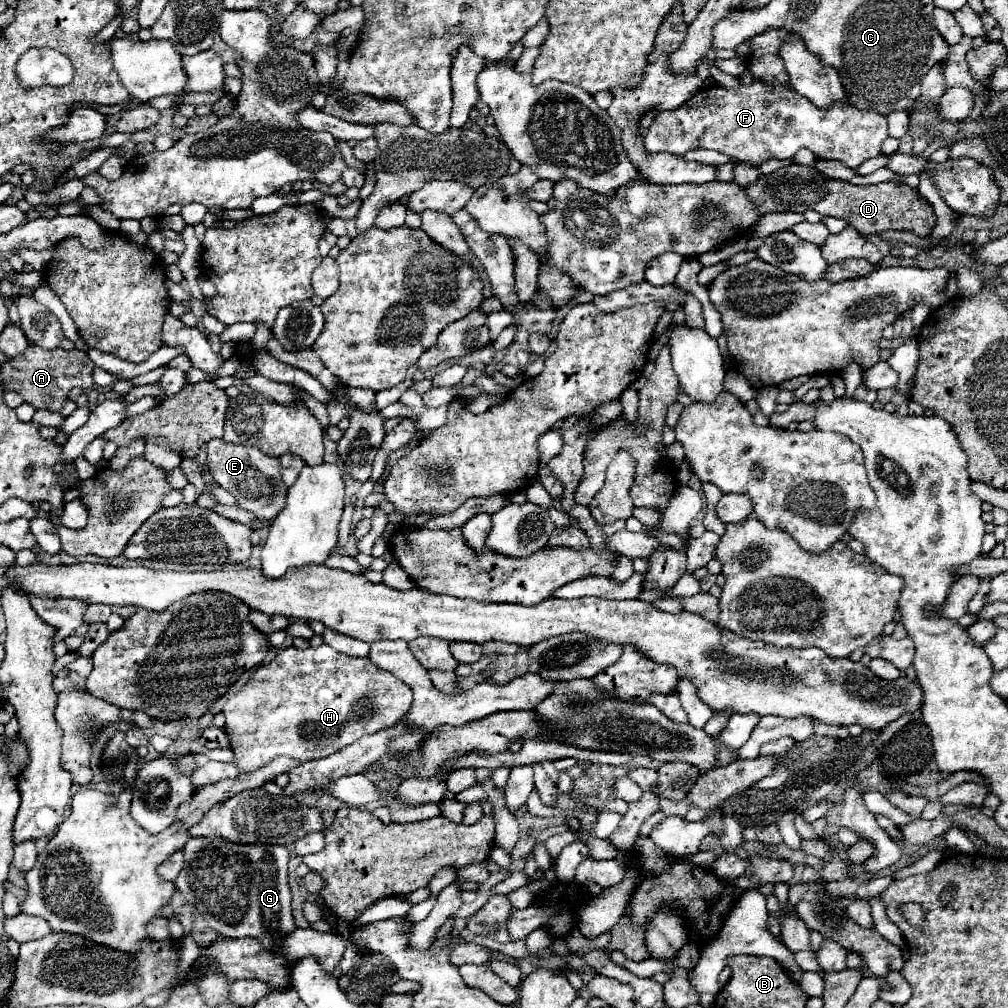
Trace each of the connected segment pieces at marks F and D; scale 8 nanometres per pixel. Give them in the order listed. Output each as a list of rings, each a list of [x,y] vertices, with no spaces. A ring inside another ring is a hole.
[[[753,80],[737,90],[705,86],[677,110],[659,112],[645,134],[645,146],[647,150],[667,150],[673,154],[705,148],[749,164],[761,164],[769,158],[793,158],[799,148],[809,148],[817,158],[839,160],[855,170],[865,160],[881,154],[885,138],[885,116],[855,110],[847,102],[819,108],[789,86]]]
[[[791,164],[779,168],[769,176],[759,176],[747,188],[747,198],[757,206],[759,214],[769,212],[805,212],[807,208],[817,210],[823,216],[845,218],[861,234],[877,234],[885,230],[913,232],[919,238],[927,238],[935,226],[935,214],[929,202],[925,202],[917,190],[899,182],[883,182],[869,186],[855,186],[825,178],[815,166]]]

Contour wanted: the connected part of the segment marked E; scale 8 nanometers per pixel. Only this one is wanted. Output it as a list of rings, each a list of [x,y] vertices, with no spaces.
[[[213,438],[207,444],[207,464],[213,472],[215,482],[221,488],[229,490],[239,500],[239,506],[253,512],[259,520],[273,520],[279,514],[279,510],[285,506],[287,486],[281,480],[277,458],[271,458],[257,448],[227,444],[219,438]]]

